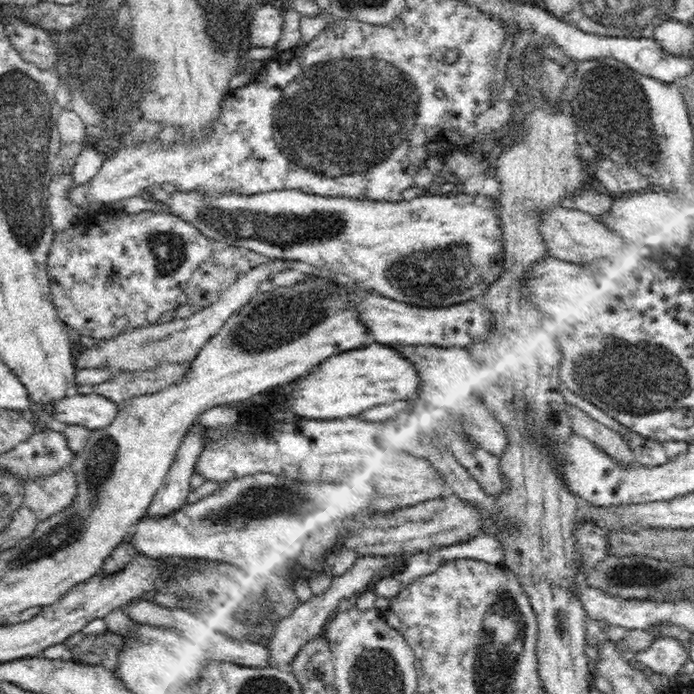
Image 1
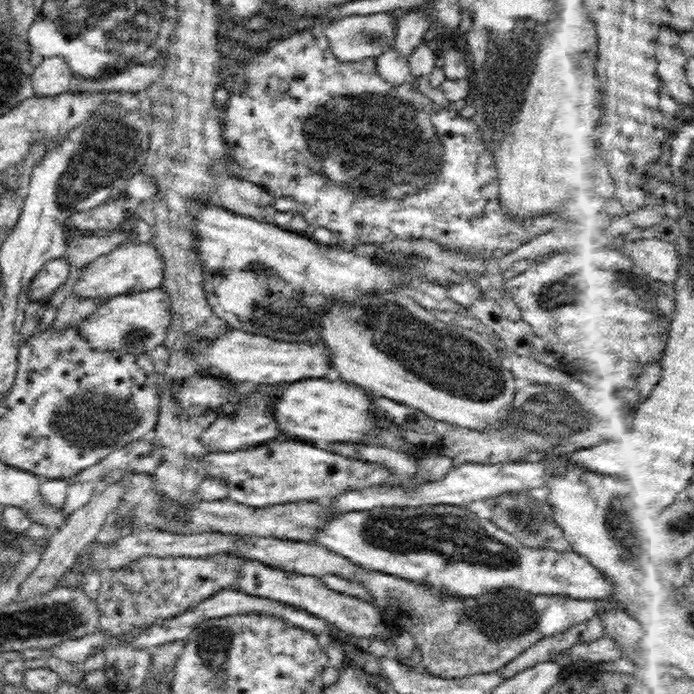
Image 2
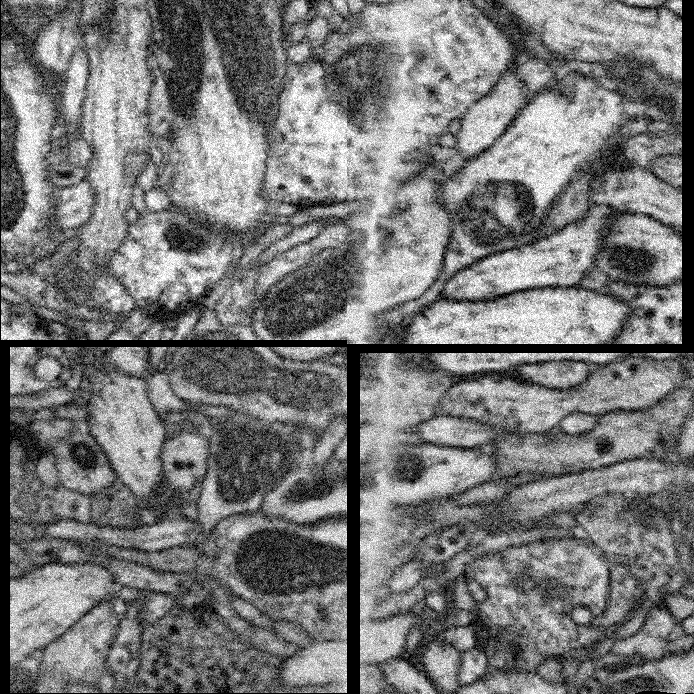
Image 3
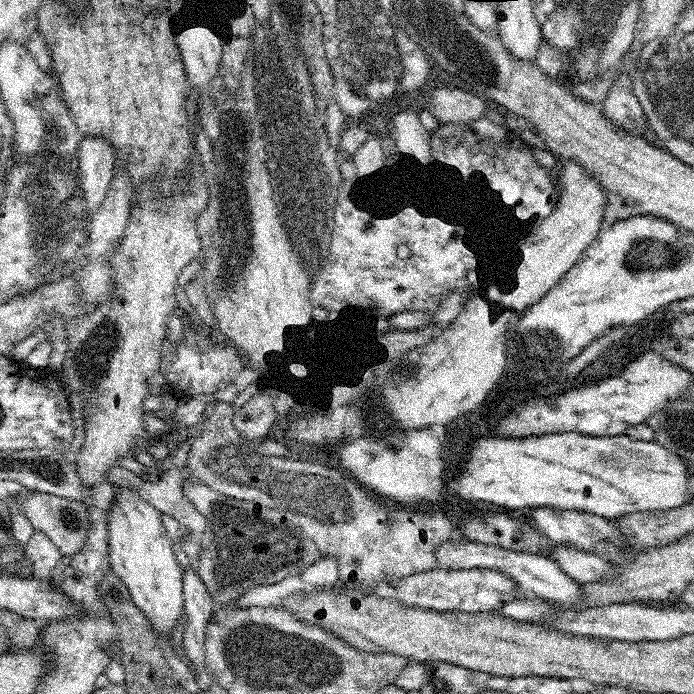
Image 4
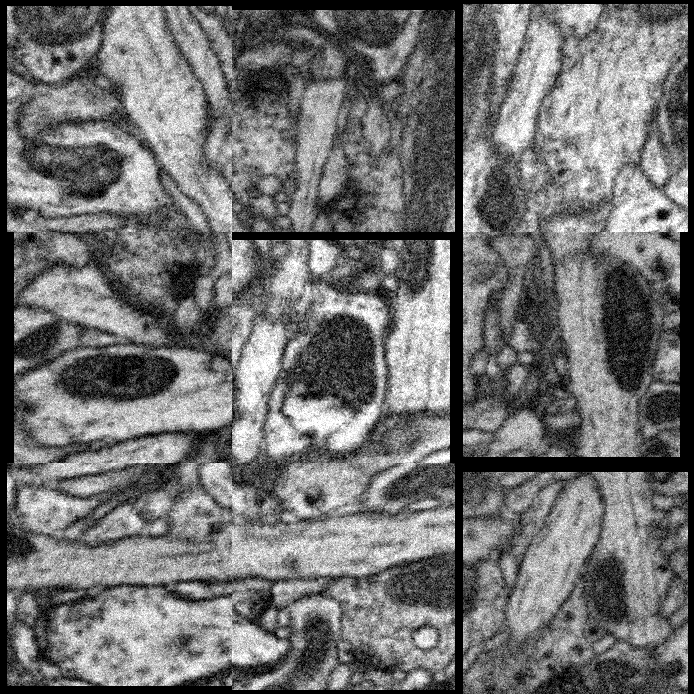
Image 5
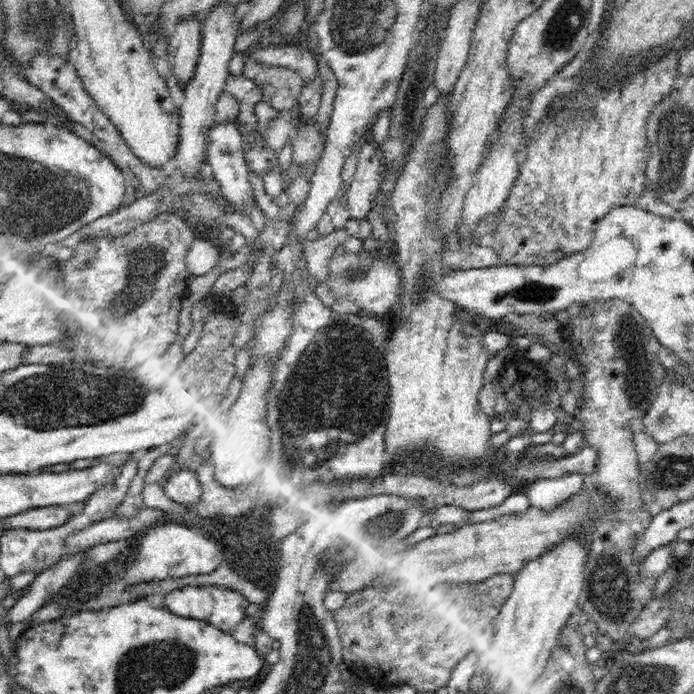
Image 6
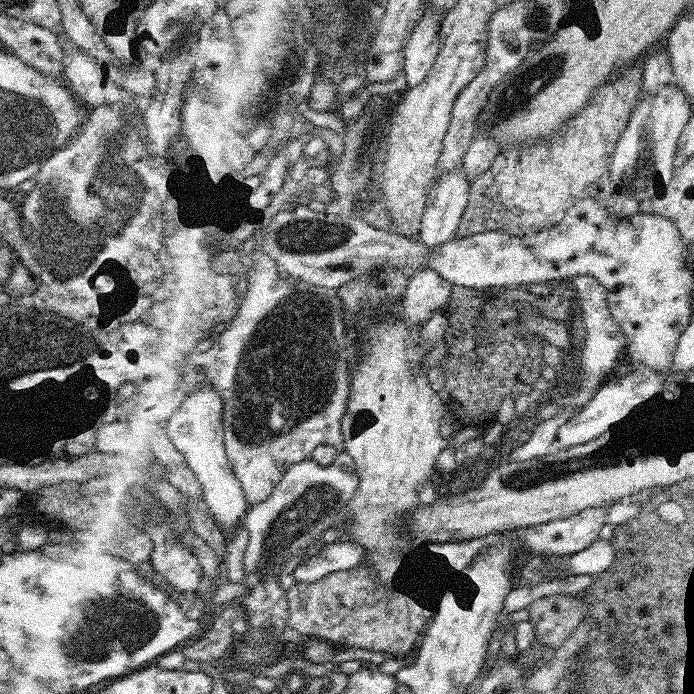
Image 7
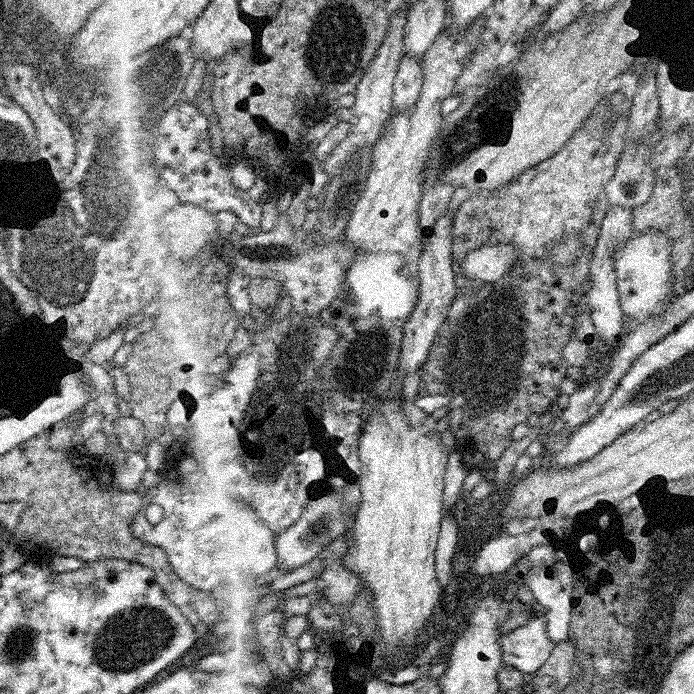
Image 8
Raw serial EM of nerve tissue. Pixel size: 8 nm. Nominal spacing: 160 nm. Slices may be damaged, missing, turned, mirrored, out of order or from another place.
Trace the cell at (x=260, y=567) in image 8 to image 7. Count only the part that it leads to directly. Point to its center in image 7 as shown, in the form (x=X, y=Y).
(x=197, y=430)

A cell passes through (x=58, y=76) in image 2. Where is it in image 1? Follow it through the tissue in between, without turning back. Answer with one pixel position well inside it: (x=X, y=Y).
(x=677, y=37)

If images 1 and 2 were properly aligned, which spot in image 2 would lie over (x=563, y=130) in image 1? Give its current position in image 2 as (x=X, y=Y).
(x=160, y=158)

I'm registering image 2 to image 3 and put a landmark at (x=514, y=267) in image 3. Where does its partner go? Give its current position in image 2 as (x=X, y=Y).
(x=233, y=346)

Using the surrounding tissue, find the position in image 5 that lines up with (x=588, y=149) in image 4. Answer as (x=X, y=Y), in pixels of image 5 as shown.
(x=170, y=68)

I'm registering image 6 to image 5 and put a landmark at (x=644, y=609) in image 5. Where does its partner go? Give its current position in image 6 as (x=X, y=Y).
(x=646, y=614)

